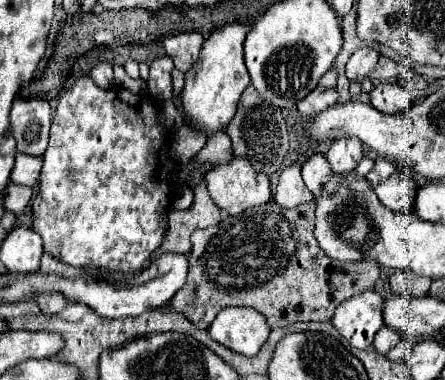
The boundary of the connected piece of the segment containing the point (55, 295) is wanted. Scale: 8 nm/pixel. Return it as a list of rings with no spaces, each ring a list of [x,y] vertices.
[[[41,292],[35,298],[43,310],[43,314],[47,316],[55,316],[63,306],[65,306],[65,296],[61,292]]]

